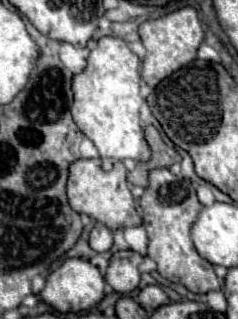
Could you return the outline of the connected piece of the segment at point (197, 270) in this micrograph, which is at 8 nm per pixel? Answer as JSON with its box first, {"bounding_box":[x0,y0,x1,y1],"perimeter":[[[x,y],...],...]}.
{"bounding_box":[140,168,222,294],"perimeter":[[[154,168],[150,170],[150,184],[144,190],[140,198],[142,208],[142,226],[148,232],[148,252],[146,256],[156,262],[156,270],[170,282],[186,286],[190,292],[206,294],[210,290],[220,290],[222,284],[218,282],[214,268],[208,260],[204,260],[192,240],[190,240],[190,228],[202,210],[202,204],[198,202],[194,186],[182,178],[174,176],[168,168]]]}

